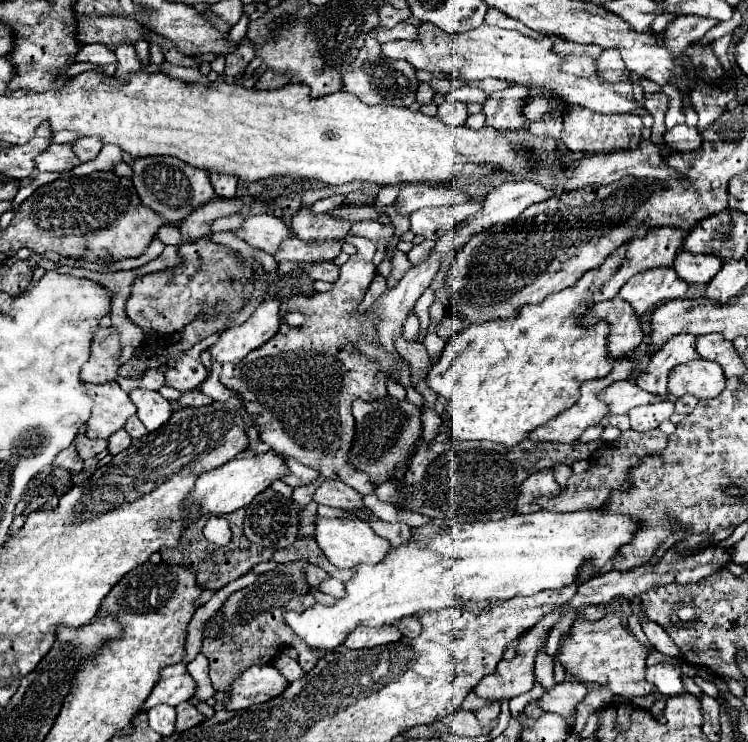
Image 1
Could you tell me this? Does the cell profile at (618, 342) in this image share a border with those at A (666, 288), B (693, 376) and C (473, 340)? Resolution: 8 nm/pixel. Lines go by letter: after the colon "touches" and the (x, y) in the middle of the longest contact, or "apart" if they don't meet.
A: touches (629, 304)
B: apart
C: touches (594, 325)

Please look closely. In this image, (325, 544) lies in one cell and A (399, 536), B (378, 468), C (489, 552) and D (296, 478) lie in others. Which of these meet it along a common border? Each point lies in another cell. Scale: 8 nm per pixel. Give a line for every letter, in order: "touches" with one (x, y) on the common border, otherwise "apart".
A: touches (378, 534)
B: apart
C: touches (375, 563)
D: apart

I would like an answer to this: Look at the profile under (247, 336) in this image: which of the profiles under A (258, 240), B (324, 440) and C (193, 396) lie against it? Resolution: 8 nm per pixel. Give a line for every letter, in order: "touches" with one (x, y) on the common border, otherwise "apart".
A: apart
B: touches (255, 349)
C: apart

